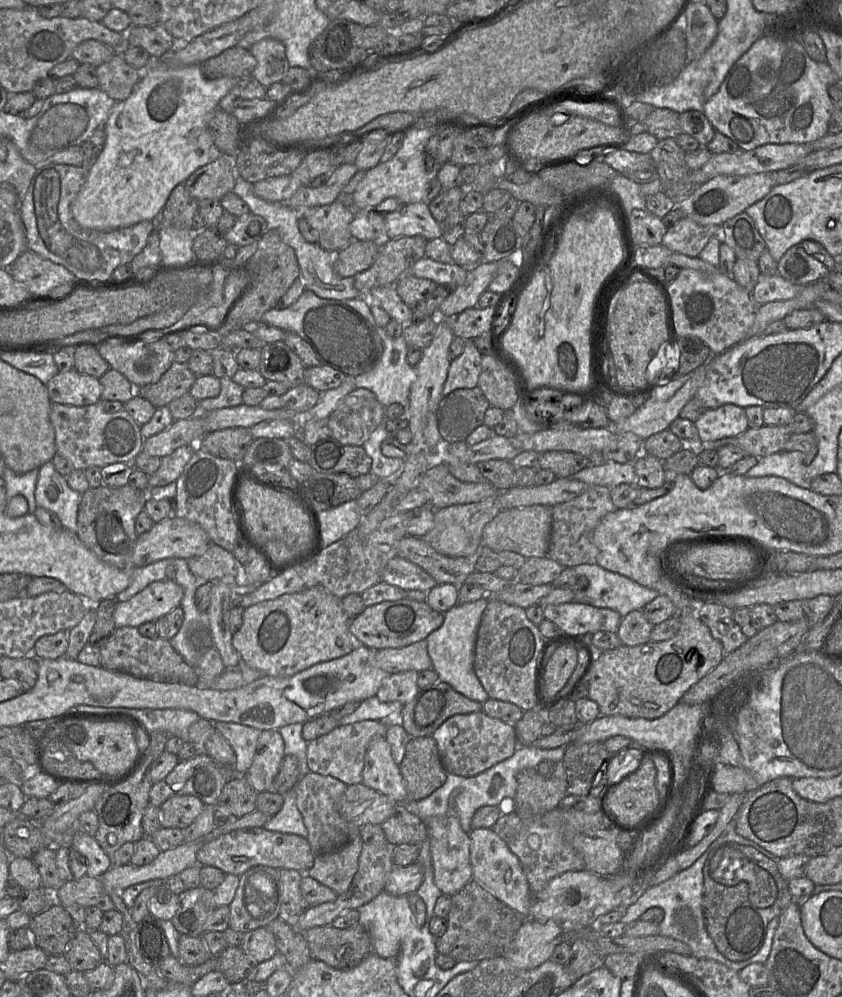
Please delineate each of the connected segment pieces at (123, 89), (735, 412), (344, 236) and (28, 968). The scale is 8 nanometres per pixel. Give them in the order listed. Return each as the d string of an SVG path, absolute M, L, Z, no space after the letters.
M115 53L96 70L98 87L116 102L126 100L141 77L141 71L128 64L121 53Z
M734 404L706 409L694 424L700 442L739 436L749 429L745 409Z
M336 200L327 205L297 211L317 231L318 244L326 251L337 253L354 240L350 232L350 224L354 218L352 207Z
M34 944L18 951L10 951L1 963L1 970L7 980L20 978L38 969L45 968L48 954Z

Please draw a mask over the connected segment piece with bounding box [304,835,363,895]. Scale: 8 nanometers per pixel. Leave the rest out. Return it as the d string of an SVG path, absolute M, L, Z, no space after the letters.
M357 835L336 851L317 854L314 865L304 874L341 895L349 889L358 870L362 847L361 836Z

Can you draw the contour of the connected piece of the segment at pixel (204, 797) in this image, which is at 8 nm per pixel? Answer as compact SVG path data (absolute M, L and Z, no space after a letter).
M207 754L180 761L161 781L151 786L149 801L161 806L169 797L193 795L207 806L216 805L230 777L221 764Z

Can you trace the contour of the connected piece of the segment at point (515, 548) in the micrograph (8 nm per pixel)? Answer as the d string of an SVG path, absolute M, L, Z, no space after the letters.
M532 505L500 511L483 529L482 545L497 551L512 551L530 557L547 556L552 524L552 506Z

